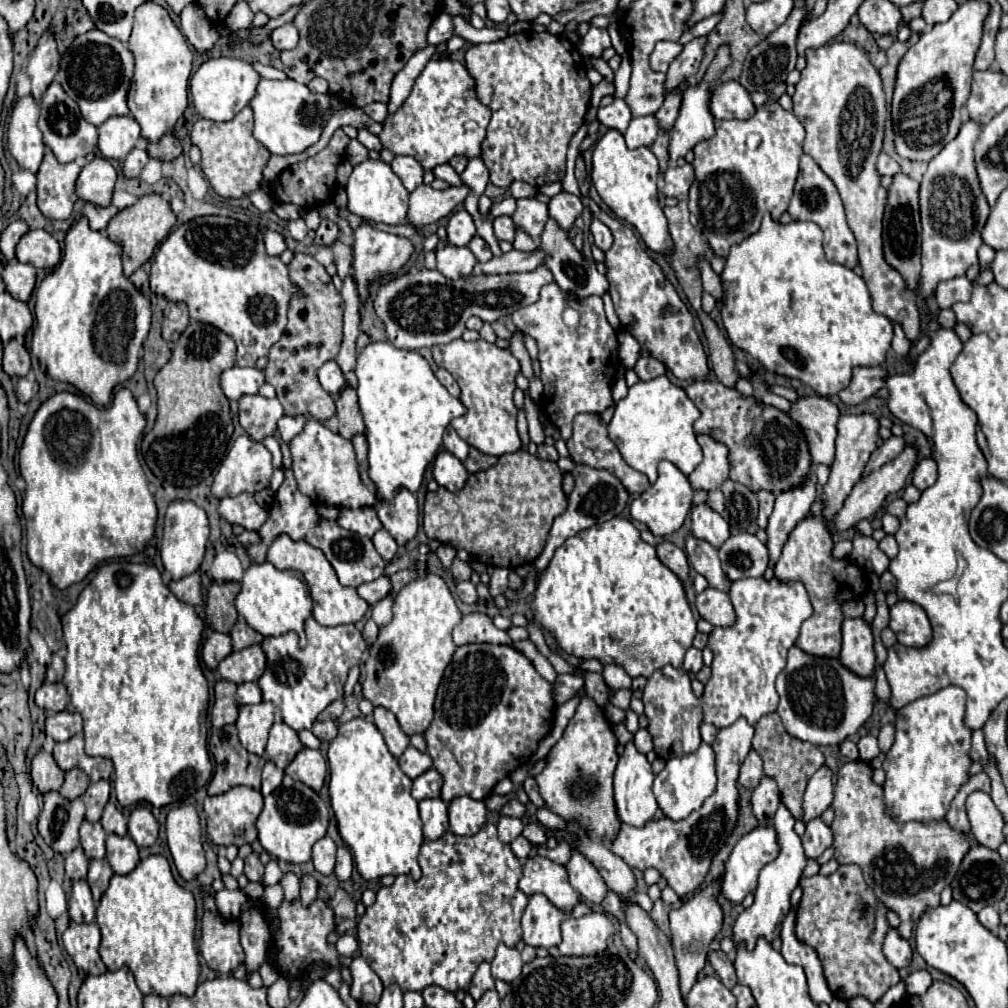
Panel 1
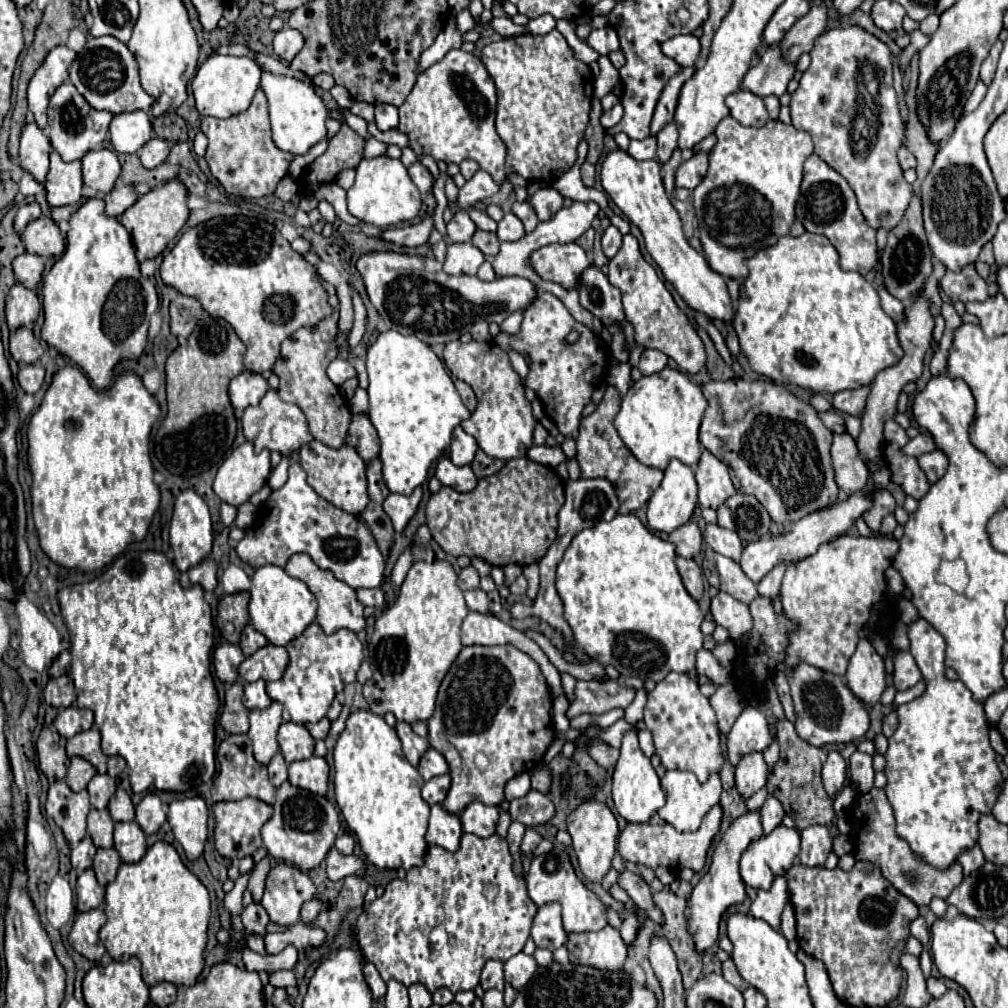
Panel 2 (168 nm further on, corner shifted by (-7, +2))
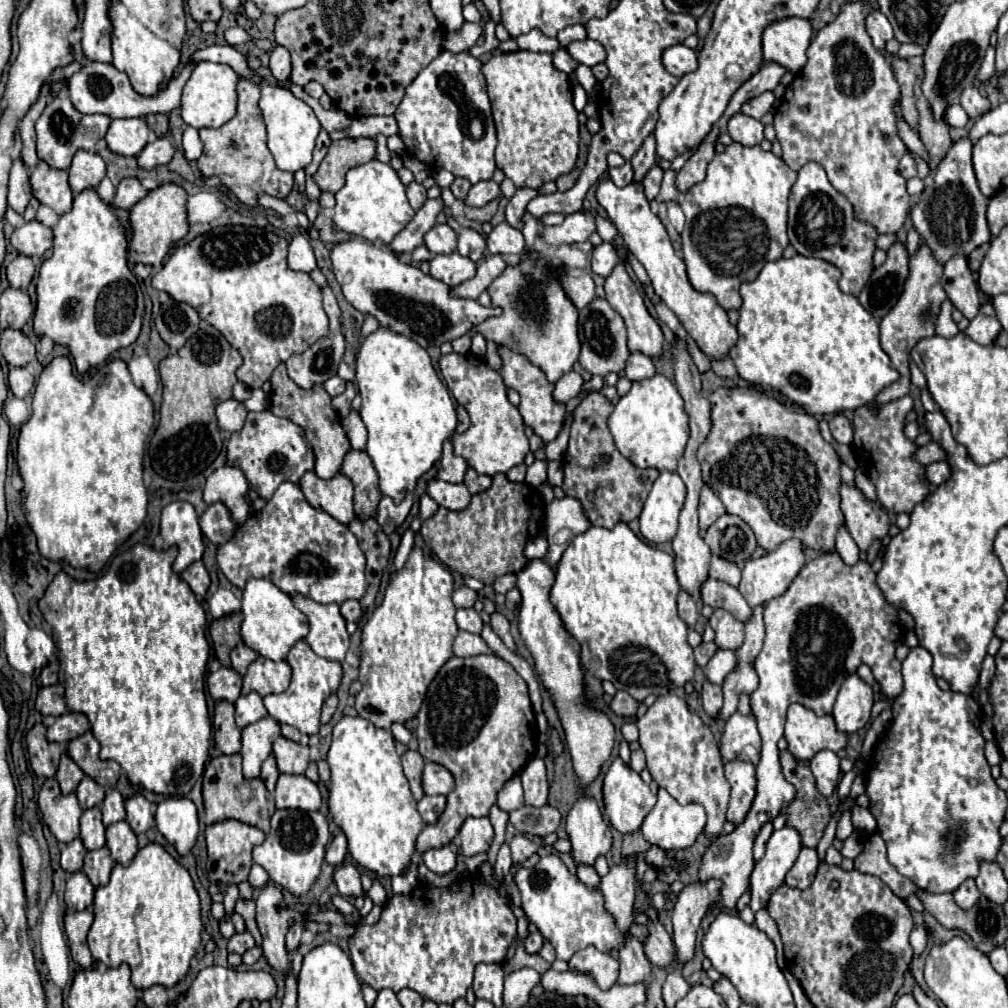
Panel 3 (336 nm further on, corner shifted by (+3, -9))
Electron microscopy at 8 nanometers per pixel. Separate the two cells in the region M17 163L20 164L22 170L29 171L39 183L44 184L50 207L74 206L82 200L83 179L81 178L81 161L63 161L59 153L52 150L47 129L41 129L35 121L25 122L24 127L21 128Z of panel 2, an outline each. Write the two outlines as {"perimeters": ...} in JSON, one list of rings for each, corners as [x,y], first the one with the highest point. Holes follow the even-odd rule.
{"perimeters":[[[[35,121],[25,122],[20,131],[17,163],[42,184],[49,173],[51,150],[47,129],[41,129]]],[[[51,150],[50,168],[44,182],[50,207],[77,205],[82,200],[83,179],[81,161],[65,162],[57,151]]]]}

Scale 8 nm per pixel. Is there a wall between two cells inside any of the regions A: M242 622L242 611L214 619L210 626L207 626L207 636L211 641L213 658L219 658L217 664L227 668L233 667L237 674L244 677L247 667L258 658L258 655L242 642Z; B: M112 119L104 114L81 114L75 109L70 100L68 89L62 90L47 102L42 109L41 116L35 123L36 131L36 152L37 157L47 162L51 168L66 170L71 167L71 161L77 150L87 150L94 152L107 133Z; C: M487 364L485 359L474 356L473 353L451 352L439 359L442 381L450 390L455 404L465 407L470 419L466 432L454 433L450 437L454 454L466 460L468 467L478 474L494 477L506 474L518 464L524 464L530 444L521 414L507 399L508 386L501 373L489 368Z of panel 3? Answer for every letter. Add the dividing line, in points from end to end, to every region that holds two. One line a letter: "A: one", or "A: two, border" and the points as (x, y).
A: two, border (241, 642), (229, 653), (232, 666)
B: one
C: one

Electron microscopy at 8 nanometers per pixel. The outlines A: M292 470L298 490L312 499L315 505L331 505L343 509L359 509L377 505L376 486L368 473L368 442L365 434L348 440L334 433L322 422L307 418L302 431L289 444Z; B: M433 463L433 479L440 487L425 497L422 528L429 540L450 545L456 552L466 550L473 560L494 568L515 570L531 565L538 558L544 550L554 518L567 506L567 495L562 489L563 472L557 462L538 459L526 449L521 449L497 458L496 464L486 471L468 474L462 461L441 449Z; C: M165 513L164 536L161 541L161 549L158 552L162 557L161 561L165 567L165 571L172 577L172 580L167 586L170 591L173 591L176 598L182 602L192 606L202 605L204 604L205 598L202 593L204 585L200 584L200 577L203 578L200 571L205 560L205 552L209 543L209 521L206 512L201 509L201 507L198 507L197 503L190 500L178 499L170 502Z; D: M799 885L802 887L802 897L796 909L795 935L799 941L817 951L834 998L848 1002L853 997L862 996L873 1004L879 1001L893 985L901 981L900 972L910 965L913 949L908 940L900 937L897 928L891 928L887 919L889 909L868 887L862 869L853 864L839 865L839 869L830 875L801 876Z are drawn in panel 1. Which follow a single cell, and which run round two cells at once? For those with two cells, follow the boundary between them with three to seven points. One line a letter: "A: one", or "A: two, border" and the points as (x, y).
A: two, border (351, 440), (359, 478), (376, 494)
B: two, border (469, 474), (464, 486), (460, 490), (451, 491), (443, 486), (440, 487)
C: two, border (199, 572), (194, 571), (181, 578), (172, 580)
D: two, border (890, 927), (883, 939), (882, 952), (900, 971)

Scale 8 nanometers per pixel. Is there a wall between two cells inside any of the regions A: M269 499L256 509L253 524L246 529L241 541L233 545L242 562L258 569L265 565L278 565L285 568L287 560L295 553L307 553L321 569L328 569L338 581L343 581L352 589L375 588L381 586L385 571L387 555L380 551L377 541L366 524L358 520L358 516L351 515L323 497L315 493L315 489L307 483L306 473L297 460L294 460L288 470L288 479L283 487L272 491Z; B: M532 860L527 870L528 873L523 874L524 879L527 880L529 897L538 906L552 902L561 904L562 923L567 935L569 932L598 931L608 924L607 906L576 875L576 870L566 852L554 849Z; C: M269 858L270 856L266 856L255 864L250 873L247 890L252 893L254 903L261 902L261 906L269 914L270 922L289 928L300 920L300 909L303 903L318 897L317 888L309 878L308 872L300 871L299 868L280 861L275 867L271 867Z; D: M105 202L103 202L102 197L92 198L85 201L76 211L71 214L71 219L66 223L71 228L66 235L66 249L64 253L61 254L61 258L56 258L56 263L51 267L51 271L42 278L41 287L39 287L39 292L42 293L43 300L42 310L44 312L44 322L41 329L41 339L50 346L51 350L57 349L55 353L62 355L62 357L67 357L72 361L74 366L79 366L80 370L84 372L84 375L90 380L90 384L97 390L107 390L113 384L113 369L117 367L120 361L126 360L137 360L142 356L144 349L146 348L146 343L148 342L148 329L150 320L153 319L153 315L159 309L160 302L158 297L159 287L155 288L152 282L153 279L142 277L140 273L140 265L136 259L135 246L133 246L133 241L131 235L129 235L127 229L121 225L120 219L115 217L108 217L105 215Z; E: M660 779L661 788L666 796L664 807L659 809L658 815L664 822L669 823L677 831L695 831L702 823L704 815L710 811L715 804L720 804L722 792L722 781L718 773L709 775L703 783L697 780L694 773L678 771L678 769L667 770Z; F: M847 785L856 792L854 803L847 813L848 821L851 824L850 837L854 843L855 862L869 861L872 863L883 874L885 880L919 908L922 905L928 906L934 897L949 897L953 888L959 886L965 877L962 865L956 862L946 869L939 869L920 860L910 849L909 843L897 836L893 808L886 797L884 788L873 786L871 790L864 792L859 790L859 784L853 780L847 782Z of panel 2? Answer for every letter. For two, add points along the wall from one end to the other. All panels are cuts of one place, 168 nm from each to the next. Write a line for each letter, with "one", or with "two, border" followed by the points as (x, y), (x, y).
A: one
B: one
C: two, border (270, 866), (264, 878), (261, 901)
D: one
E: one
F: one

